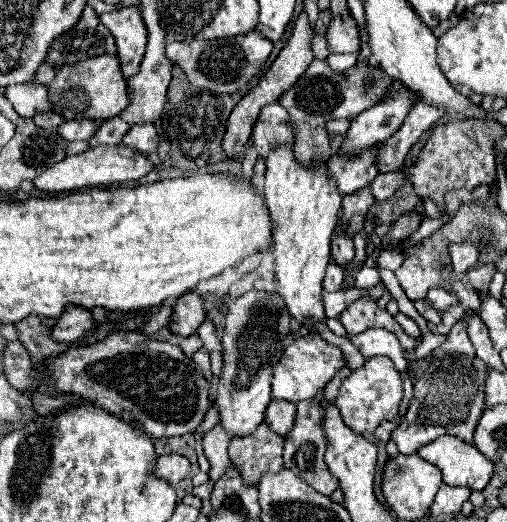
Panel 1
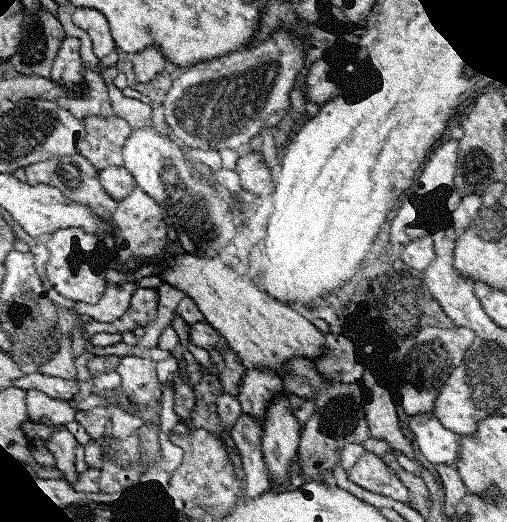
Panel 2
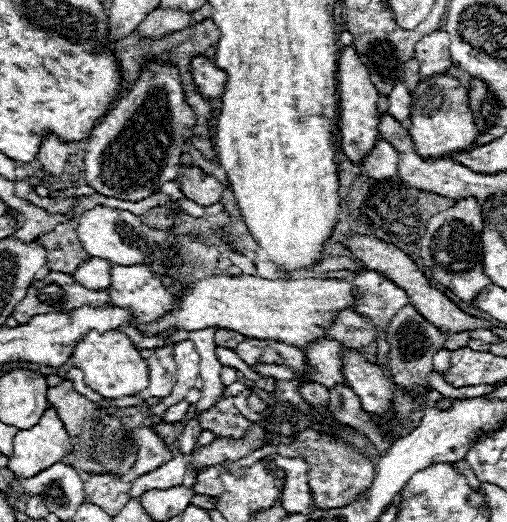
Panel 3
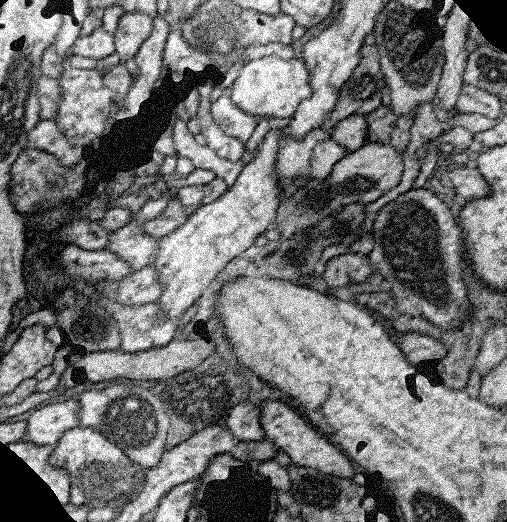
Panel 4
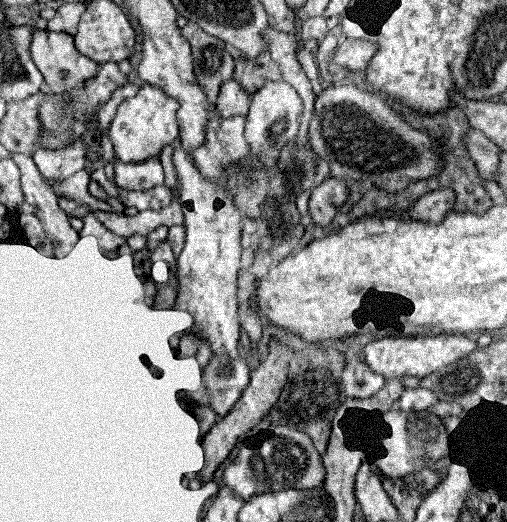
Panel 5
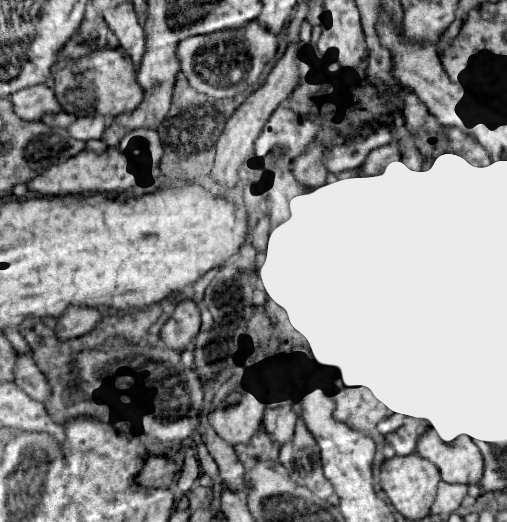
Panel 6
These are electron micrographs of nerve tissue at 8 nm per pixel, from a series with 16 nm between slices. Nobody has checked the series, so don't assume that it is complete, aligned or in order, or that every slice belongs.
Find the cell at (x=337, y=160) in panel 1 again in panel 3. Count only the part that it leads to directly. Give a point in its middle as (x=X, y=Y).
(x=323, y=357)

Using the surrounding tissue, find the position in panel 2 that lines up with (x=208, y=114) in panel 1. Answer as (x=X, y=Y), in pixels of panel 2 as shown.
(x=396, y=320)

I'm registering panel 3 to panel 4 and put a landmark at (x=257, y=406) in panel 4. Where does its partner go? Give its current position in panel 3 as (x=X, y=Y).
(x=359, y=162)

